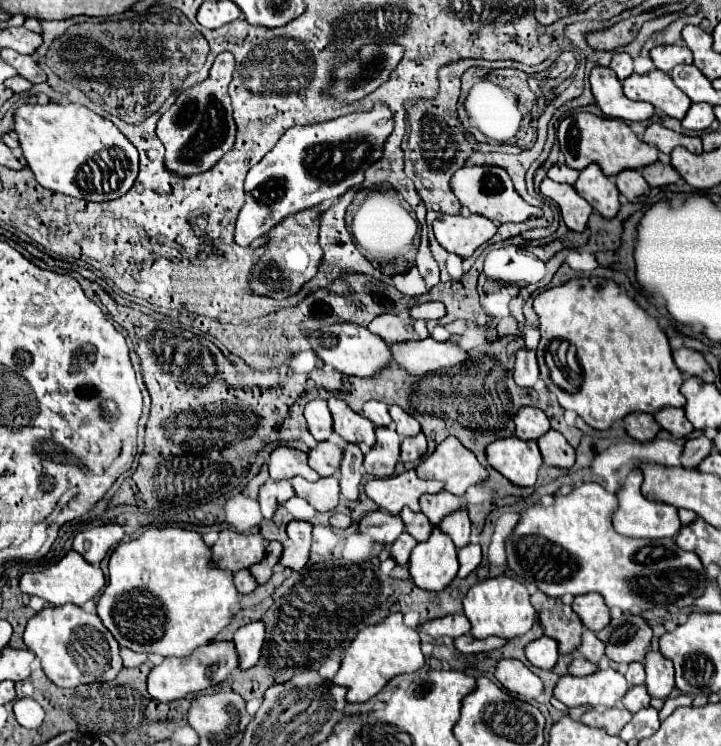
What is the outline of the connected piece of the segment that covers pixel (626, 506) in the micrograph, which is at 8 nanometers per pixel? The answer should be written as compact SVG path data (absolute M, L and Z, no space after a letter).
M633 467L629 471L629 475L625 477L625 483L621 485L621 489L615 493L619 505L611 515L611 523L613 529L625 537L635 537L635 539L663 539L663 537L675 537L677 531L681 529L681 521L677 515L677 507L669 505L669 503L661 503L661 501L653 501L647 499L641 493L641 485L643 485L643 471L639 467Z

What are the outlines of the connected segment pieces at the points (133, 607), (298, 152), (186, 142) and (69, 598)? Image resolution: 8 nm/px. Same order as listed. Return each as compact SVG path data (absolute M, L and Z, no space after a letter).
M149 525L137 539L119 543L111 553L108 569L107 585L97 601L97 615L121 647L137 653L159 653L163 657L191 655L197 647L211 643L231 623L231 607L241 599L241 593L233 585L233 573L219 569L201 533L181 525Z
M379 103L367 113L351 113L331 121L291 127L277 145L249 169L245 179L245 205L237 217L235 241L251 245L285 217L323 201L335 201L363 181L363 169L381 157L383 141L393 121L387 105Z
M219 53L215 57L215 63L209 71L209 77L203 83L193 85L191 89L183 91L177 101L161 115L159 123L157 123L157 137L163 141L167 153L165 153L165 167L169 171L175 171L179 175L193 175L193 173L201 173L211 169L211 165L215 165L231 147L233 147L233 139L235 139L235 121L231 117L233 109L231 109L231 99L227 93L227 85L231 81L231 73L235 67L235 59L231 57L231 53Z
M69 551L57 565L39 571L39 573L23 573L19 587L23 593L27 595L37 595L43 597L45 601L49 601L51 605L63 605L63 603L75 603L75 605L83 605L85 601L93 599L97 593L101 593L105 585L105 577L99 565L93 565L89 561L85 561L77 551Z

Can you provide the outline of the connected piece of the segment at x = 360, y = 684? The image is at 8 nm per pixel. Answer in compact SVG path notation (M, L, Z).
M391 613L381 623L357 633L357 637L351 641L351 645L345 651L341 669L337 671L333 683L349 687L349 693L347 693L349 703L367 701L373 695L377 695L391 677L399 673L413 673L419 667L423 667L425 657L421 653L419 643L421 643L419 633L403 623L403 615Z

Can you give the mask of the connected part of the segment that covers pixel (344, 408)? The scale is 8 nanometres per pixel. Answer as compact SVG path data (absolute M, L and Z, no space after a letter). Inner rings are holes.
M331 397L327 403L333 415L335 433L339 433L349 443L359 443L365 447L375 445L375 427L367 417L355 413L345 401L339 401L337 397Z

